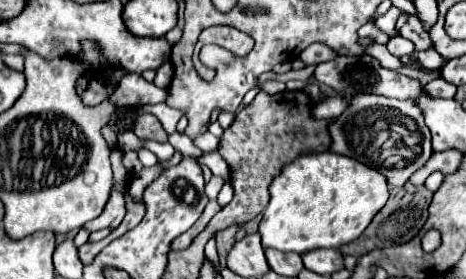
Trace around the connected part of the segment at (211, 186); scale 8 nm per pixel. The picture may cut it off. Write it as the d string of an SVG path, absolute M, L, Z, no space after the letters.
M213 176L213 178L205 184L205 194L209 196L209 200L215 200L215 198L217 198L217 192L221 190L223 184L225 184L225 178L221 178L221 176Z

